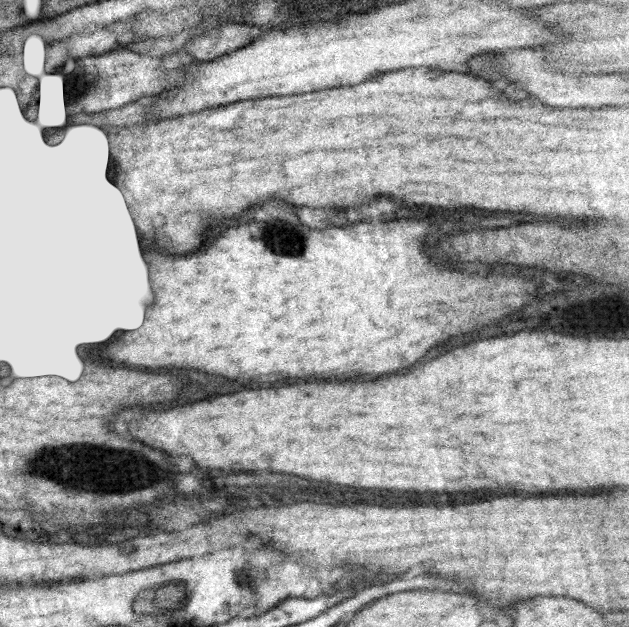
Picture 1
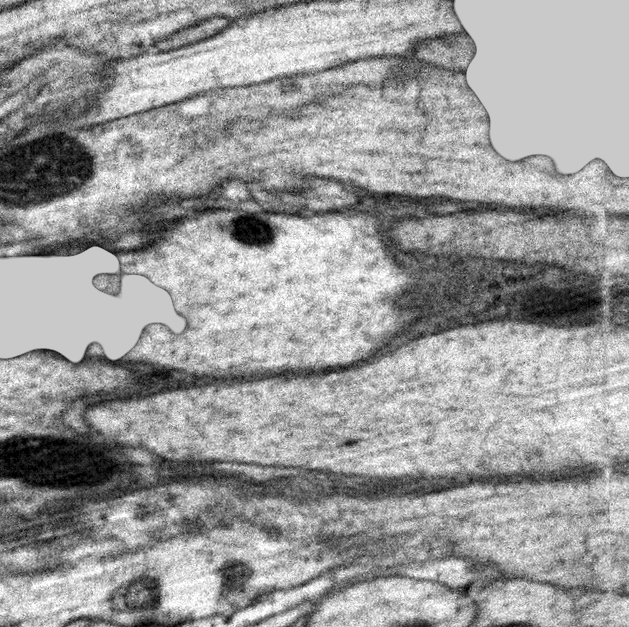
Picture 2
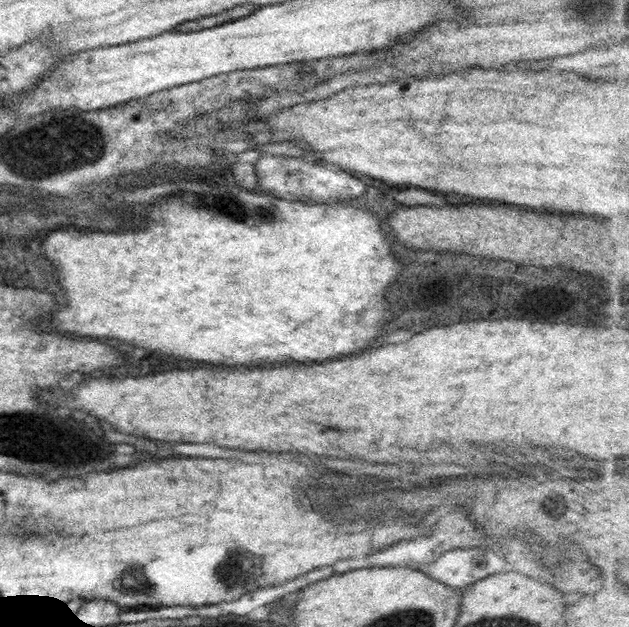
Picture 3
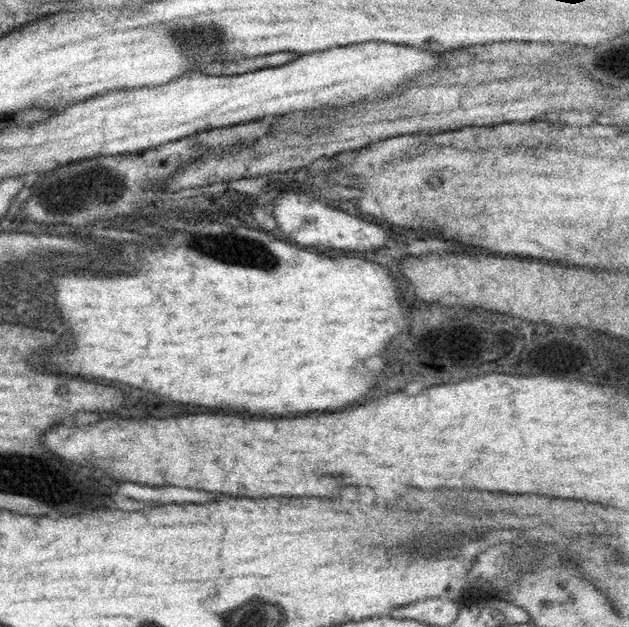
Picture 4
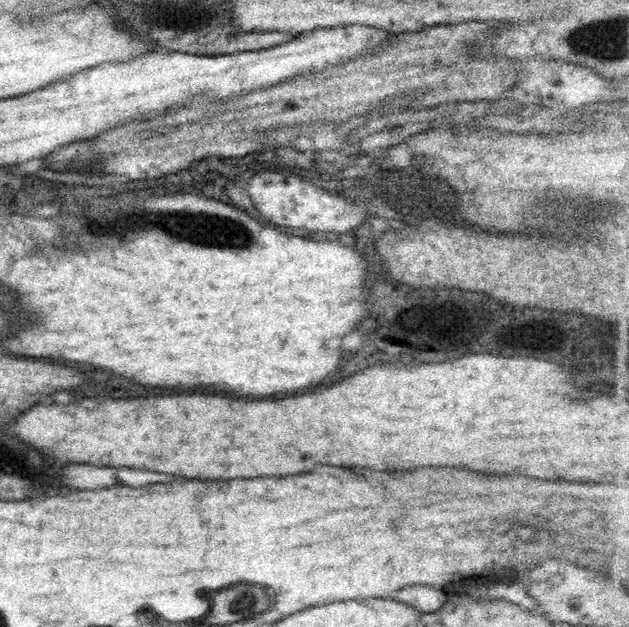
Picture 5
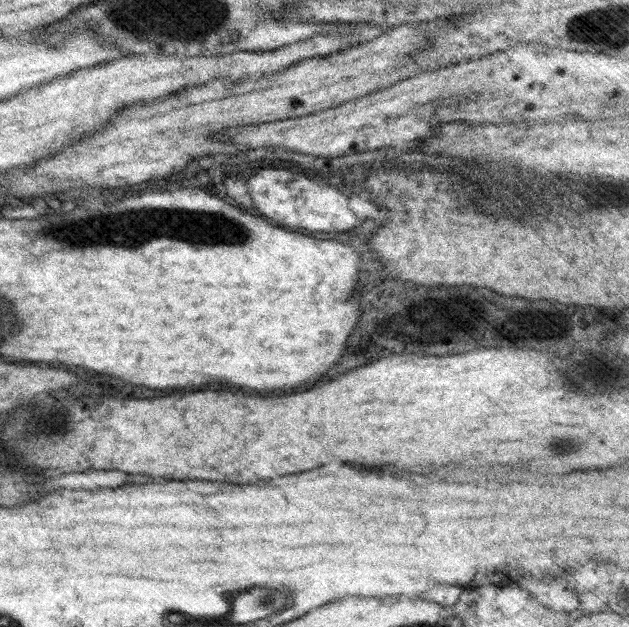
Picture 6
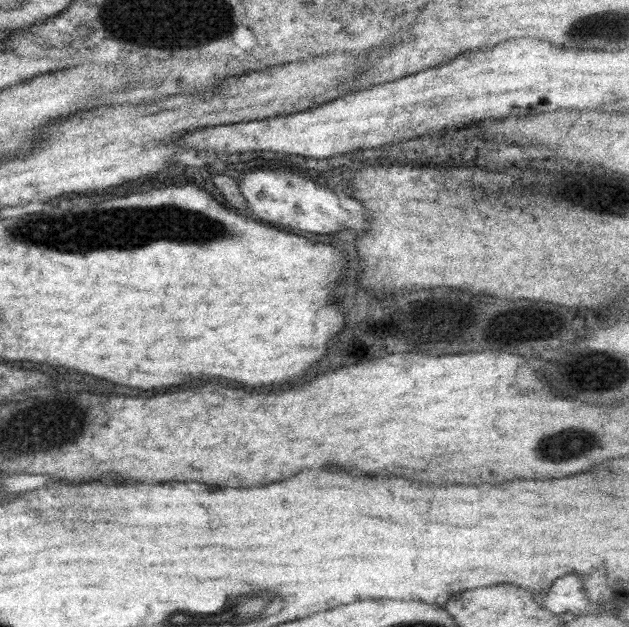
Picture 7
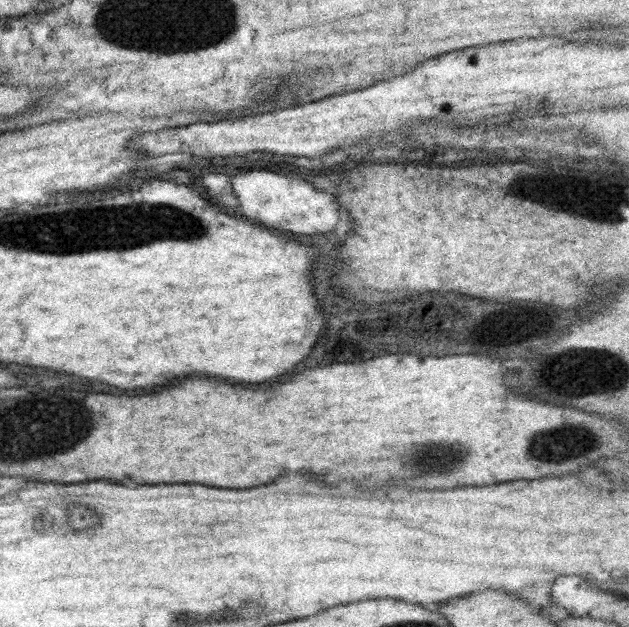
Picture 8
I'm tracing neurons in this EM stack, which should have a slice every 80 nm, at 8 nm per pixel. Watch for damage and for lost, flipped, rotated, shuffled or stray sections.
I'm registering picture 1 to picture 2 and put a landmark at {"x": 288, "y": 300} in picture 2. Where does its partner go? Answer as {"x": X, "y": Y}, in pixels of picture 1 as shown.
{"x": 317, "y": 311}

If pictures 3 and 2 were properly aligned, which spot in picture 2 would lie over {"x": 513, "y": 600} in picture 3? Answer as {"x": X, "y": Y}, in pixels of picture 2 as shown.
{"x": 515, "y": 605}

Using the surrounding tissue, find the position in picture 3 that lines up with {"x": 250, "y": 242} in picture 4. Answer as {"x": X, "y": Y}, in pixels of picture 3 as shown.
{"x": 224, "y": 196}

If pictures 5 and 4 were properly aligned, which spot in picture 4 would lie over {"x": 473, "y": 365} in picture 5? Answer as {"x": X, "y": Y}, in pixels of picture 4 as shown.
{"x": 488, "y": 387}

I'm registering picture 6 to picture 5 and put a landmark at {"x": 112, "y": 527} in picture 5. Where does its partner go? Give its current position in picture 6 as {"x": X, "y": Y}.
{"x": 130, "y": 529}

